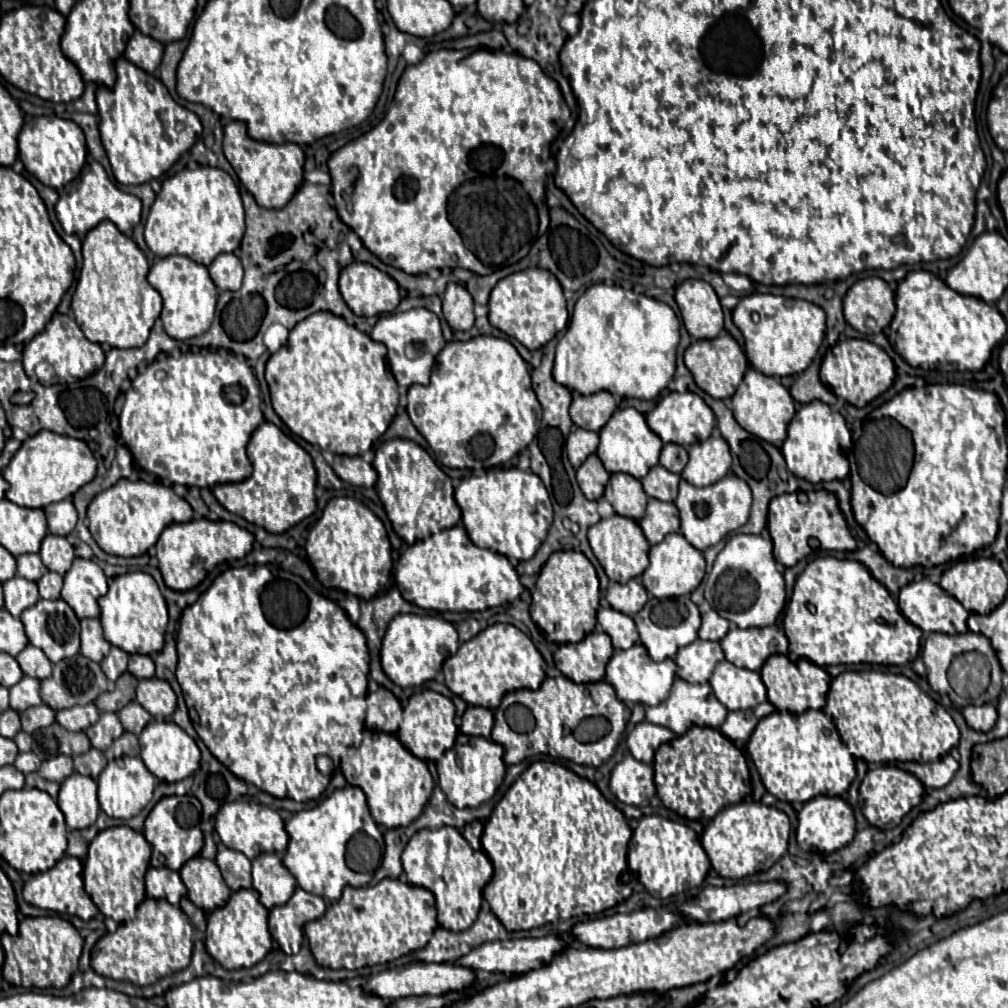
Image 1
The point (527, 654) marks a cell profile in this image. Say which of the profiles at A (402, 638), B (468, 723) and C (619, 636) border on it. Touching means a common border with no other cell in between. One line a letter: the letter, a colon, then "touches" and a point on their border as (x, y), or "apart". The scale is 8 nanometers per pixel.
A: touches (447, 658)
B: touches (482, 706)
C: apart

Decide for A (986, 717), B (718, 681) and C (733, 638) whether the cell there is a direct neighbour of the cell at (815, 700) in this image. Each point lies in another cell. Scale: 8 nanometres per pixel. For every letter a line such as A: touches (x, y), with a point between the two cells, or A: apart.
A: apart
B: touches (764, 685)
C: touches (770, 656)

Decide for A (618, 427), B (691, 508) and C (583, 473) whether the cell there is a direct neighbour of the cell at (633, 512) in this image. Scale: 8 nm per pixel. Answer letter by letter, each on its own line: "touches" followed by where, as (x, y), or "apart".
A: touches (626, 474)
B: apart
C: touches (605, 486)

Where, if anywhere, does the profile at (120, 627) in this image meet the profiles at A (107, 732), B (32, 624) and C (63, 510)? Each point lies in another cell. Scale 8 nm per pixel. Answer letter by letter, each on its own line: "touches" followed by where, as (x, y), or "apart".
A: apart
B: apart
C: apart

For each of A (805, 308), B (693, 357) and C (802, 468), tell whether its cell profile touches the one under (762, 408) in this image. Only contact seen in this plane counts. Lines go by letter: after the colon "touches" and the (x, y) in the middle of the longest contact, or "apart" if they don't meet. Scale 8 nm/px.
A: touches (763, 372)
B: touches (739, 384)
C: touches (787, 426)

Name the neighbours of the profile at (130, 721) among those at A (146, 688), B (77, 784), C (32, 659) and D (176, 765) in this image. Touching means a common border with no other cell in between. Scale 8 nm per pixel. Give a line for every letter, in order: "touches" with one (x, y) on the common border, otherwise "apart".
A: touches (144, 708)
B: apart
C: apart
D: touches (144, 727)

